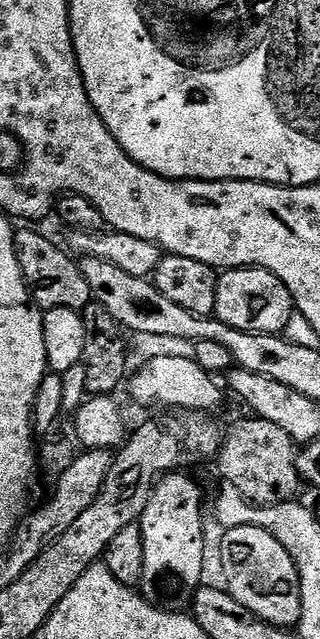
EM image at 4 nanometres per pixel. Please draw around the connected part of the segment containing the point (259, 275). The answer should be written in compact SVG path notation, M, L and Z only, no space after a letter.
M234 268L218 279L215 319L243 332L283 333L294 311L290 290L265 268Z

